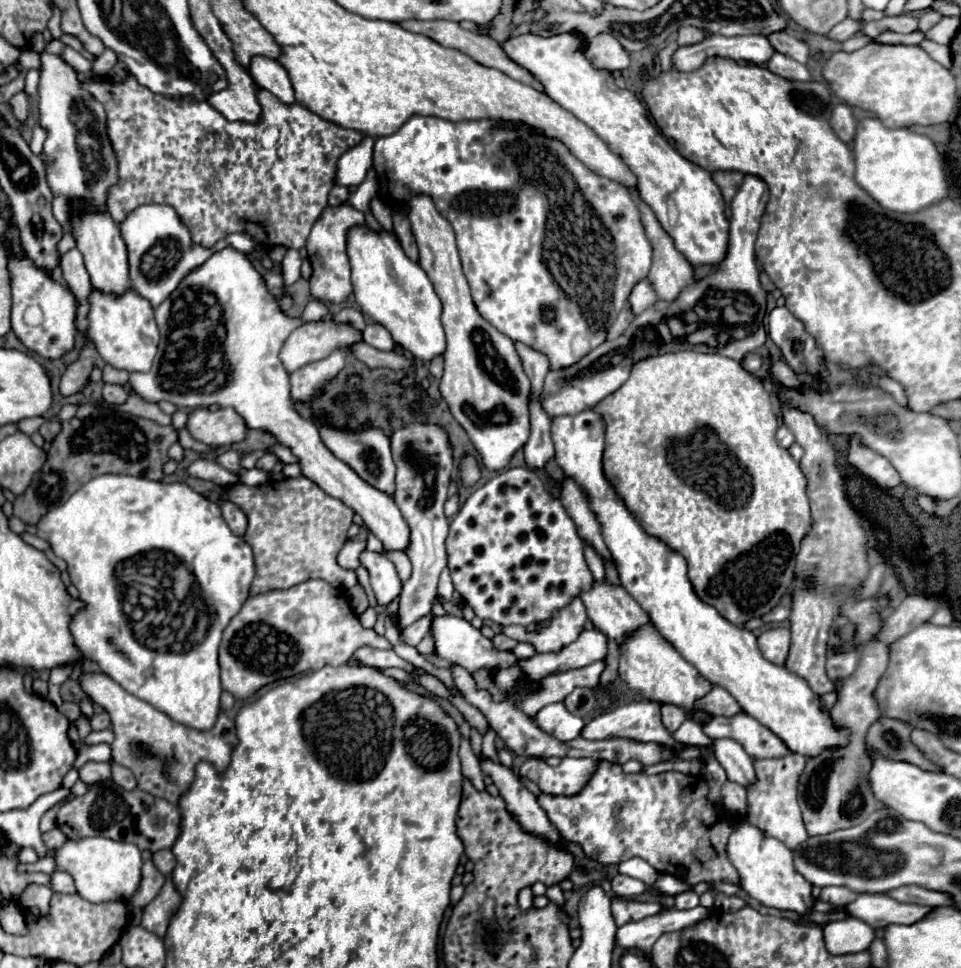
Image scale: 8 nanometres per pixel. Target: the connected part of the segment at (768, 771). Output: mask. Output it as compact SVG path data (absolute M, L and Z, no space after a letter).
M790 753L782 759L760 759L754 761L756 767L756 785L748 787L748 813L744 815L752 825L760 827L768 837L780 839L788 849L794 849L804 839L808 839L808 833L802 823L800 807L796 803L796 787L798 777L804 769L806 757L800 753Z

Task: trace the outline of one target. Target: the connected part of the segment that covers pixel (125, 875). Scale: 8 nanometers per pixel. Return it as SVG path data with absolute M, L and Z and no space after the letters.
M86 837L78 841L66 839L52 851L52 855L56 859L56 871L70 873L78 895L90 903L128 901L138 889L142 857L140 849L132 843L112 841L108 837Z

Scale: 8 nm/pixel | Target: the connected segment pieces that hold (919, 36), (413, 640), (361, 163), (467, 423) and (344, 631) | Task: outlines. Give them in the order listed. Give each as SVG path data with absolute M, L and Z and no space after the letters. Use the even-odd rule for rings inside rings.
M886 31L876 39L878 43L882 44L902 44L902 45L916 45L924 39L924 33L916 33L916 35L901 35L892 31Z
M426 615L426 617L418 619L416 623L412 623L410 627L406 627L406 629L400 633L400 643L402 643L402 645L412 645L412 647L416 647L416 645L422 641L422 637L428 633L430 621L432 621L432 617Z
M366 135L356 147L346 151L338 161L336 183L354 187L354 181L364 181L366 171L372 165L372 149L374 149L374 139L370 135ZM342 165L348 167L348 169L344 169L344 179L342 179Z
M414 195L408 201L408 219L420 251L418 265L430 277L444 305L442 325L448 347L444 353L440 395L448 403L450 415L464 427L484 467L488 471L500 471L510 463L512 455L526 445L530 435L530 379L524 373L514 341L496 331L496 327L476 311L468 281L462 273L452 225L438 213L428 195Z
M312 579L284 591L254 595L244 603L238 615L224 629L222 645L218 653L222 689L230 691L236 699L248 699L260 687L272 681L280 681L308 671L318 671L324 665L344 665L354 655L354 651L362 645L370 645L376 649L392 649L392 645L384 637L378 637L372 629L362 627L362 623L358 621L358 617L354 615L348 603L348 595L344 587L334 587L326 581Z

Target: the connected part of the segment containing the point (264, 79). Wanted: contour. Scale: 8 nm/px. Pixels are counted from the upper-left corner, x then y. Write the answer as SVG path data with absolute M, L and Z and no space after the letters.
M256 57L250 63L250 75L256 79L256 83L264 89L268 89L272 95L280 99L280 103L294 103L294 89L290 85L286 69L268 57Z

